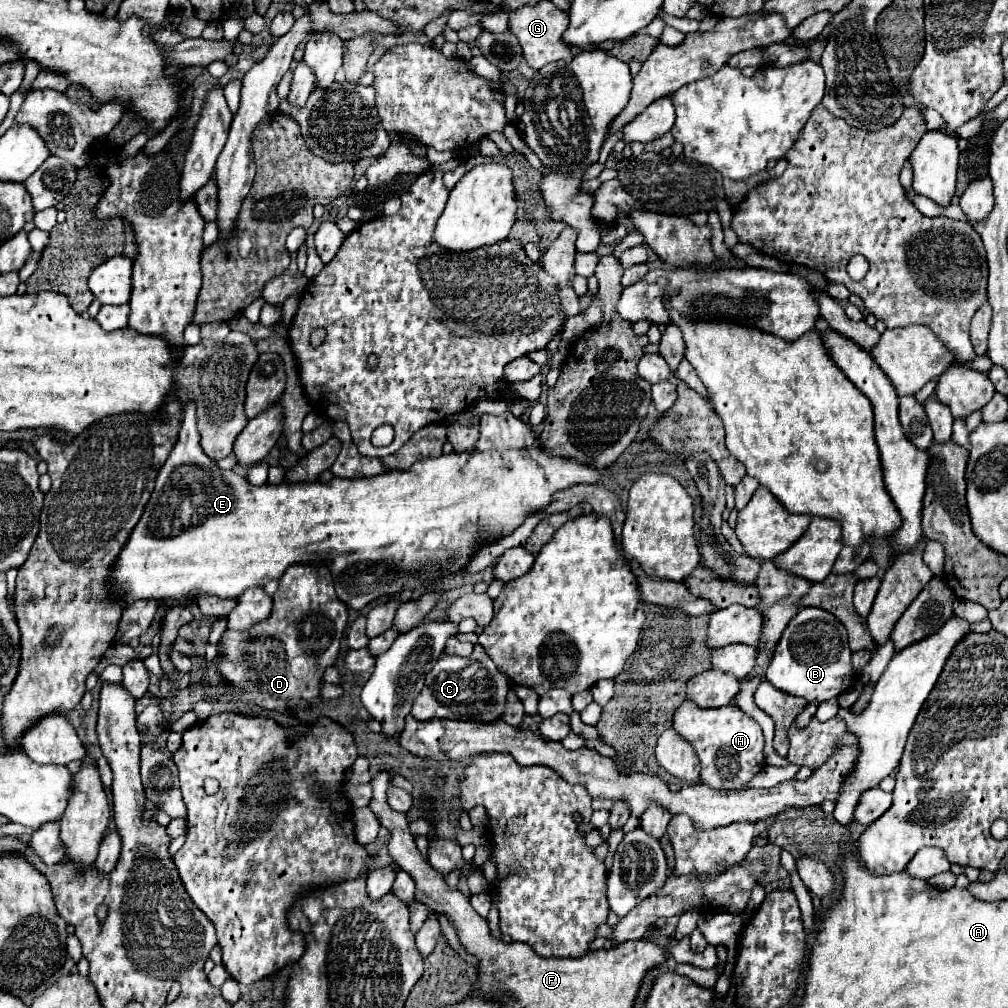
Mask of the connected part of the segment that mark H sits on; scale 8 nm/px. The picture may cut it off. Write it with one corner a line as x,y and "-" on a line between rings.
685,701
673,719
673,729
683,741
687,741
701,765
701,783
715,791
745,791
751,779
765,769
765,739
761,727
735,705
721,709
701,709
695,703

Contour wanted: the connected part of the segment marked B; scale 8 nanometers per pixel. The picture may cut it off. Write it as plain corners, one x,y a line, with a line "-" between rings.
801,607
777,643
773,661
767,667
767,681
789,695
805,697
809,703
815,699
821,703
847,691
853,685
853,669
847,631
841,621
825,609

